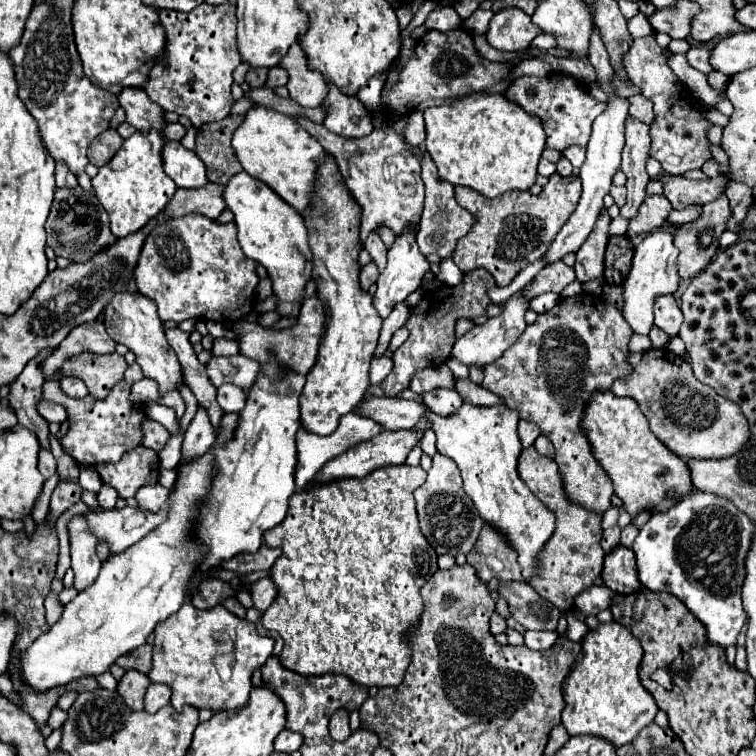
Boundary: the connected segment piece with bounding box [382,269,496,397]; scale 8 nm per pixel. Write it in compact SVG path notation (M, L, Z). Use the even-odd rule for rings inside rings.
M472 271L464 275L464 281L458 287L440 287L438 291L426 291L422 301L412 309L406 329L410 331L410 337L406 339L404 345L400 345L392 359L394 359L394 369L392 373L384 379L382 389L388 397L396 397L400 391L408 389L408 383L416 371L422 371L422 367L434 367L438 363L446 363L450 357L450 351L454 347L454 323L456 319L474 319L486 313L486 307L490 305L490 299L486 295L488 287L494 287L494 279L488 275L488 271Z

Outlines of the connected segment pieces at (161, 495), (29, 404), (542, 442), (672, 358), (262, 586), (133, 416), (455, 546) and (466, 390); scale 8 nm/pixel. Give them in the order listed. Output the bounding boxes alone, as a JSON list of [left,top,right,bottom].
[[136,483,170,511],[8,349,54,447],[534,435,554,459],[612,351,750,459],[252,577,278,611],[44,379,148,465],[414,453,484,555],[454,377,502,405]]

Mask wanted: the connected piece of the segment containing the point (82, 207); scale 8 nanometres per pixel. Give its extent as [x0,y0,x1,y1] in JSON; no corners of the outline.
[46,185,116,263]

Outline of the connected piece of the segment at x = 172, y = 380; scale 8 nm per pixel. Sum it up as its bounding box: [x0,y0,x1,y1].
[104,291,182,393]

